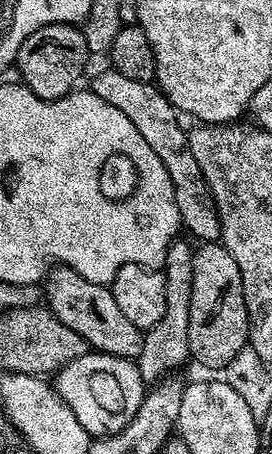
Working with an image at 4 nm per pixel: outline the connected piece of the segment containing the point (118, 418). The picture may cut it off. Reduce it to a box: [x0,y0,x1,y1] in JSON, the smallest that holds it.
[54,350,146,438]

